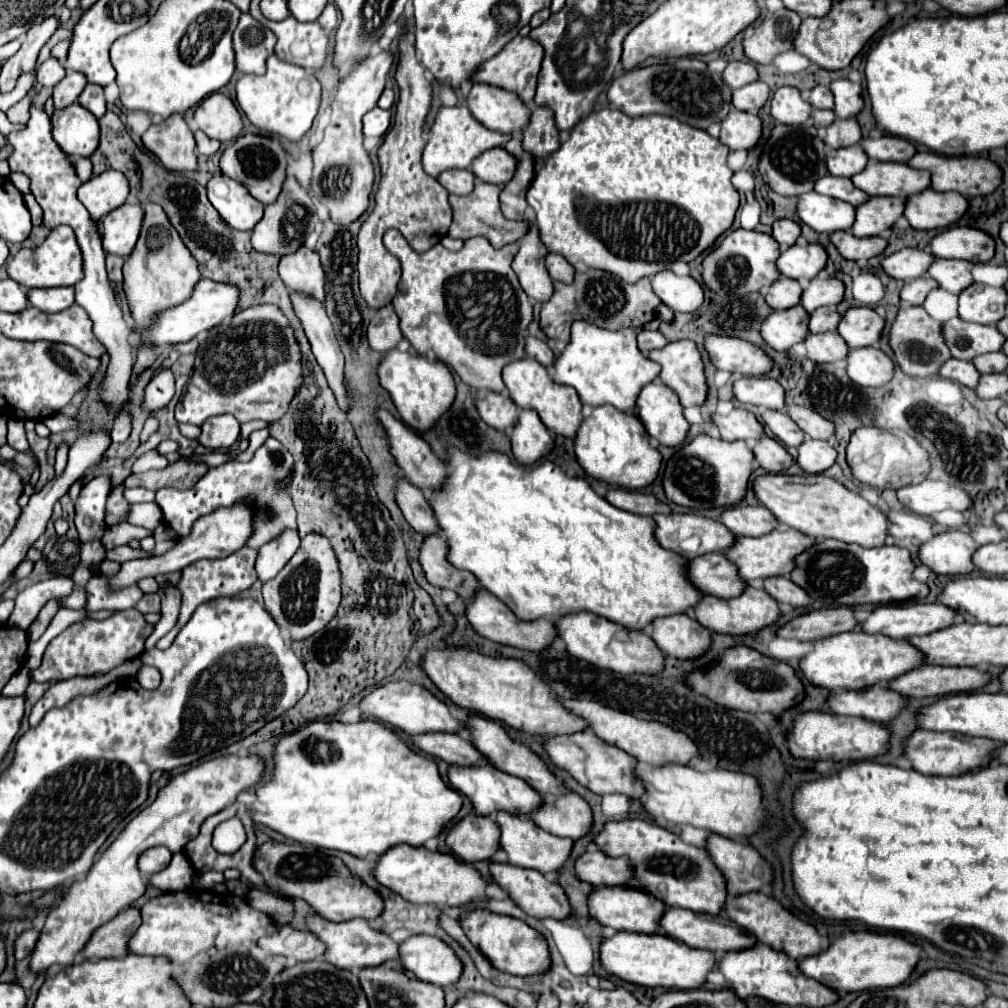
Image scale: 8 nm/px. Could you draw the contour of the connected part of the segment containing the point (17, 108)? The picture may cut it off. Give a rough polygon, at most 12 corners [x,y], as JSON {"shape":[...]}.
{"shape":[[38,87],[6,111],[10,123],[28,123],[30,107],[42,103]]}

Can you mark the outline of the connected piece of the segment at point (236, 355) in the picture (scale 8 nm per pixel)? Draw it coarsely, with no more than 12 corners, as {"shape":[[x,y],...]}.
{"shape":[[276,305],[200,337],[176,421],[278,421],[302,353]]}

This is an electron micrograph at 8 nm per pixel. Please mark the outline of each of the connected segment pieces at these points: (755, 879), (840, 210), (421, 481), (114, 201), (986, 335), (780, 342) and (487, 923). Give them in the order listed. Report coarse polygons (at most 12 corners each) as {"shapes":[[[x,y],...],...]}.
{"shapes":[[[710,835],[730,895],[758,891],[772,867],[750,843]],[[816,191],[798,197],[798,215],[816,233],[846,231],[850,203]],[[378,411],[404,477],[422,491],[442,487],[446,465],[388,411]],[[120,171],[94,175],[78,199],[94,221],[126,203],[128,179]],[[944,323],[952,357],[972,361],[1000,351],[996,325]],[[802,305],[774,311],[762,323],[772,349],[788,351],[810,333]],[[476,909],[460,923],[498,971],[550,969],[546,939],[524,921]]]}

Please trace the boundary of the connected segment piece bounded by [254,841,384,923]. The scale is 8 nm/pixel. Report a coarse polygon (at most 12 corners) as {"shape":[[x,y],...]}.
{"shape":[[268,841],[254,857],[270,891],[328,921],[382,915],[342,859]]}

